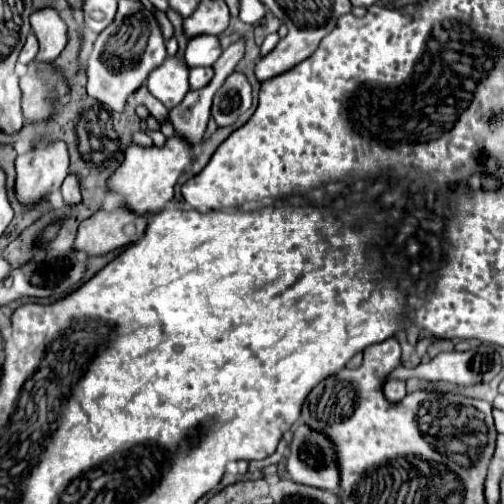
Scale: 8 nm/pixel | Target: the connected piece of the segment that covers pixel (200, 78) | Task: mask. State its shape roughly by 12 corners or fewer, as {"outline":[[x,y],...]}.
{"outline":[[191,68],[191,90],[205,88],[211,82],[213,68]]}

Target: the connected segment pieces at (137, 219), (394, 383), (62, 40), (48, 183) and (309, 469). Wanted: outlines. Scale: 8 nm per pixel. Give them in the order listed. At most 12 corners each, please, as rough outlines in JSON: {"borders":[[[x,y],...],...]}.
{"borders":[[[127,206],[83,220],[73,248],[91,256],[137,242],[149,214]],[[389,378],[383,386],[389,402],[399,402],[405,392],[405,382]],[[55,8],[31,14],[39,62],[53,62],[67,44],[67,24]],[[63,142],[15,160],[15,198],[31,208],[59,190],[69,152]],[[297,426],[293,482],[337,492],[333,444]]]}

